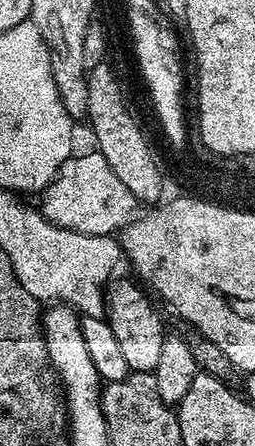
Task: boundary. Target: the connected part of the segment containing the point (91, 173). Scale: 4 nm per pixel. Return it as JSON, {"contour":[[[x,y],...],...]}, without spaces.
{"contour":[[[96,149],[66,160],[40,198],[39,210],[47,221],[51,221],[56,227],[84,235],[113,235],[120,232],[139,211],[137,198],[133,196],[131,189],[127,189],[127,185],[123,185],[123,181],[115,177],[111,165],[107,165],[107,161]]]}

